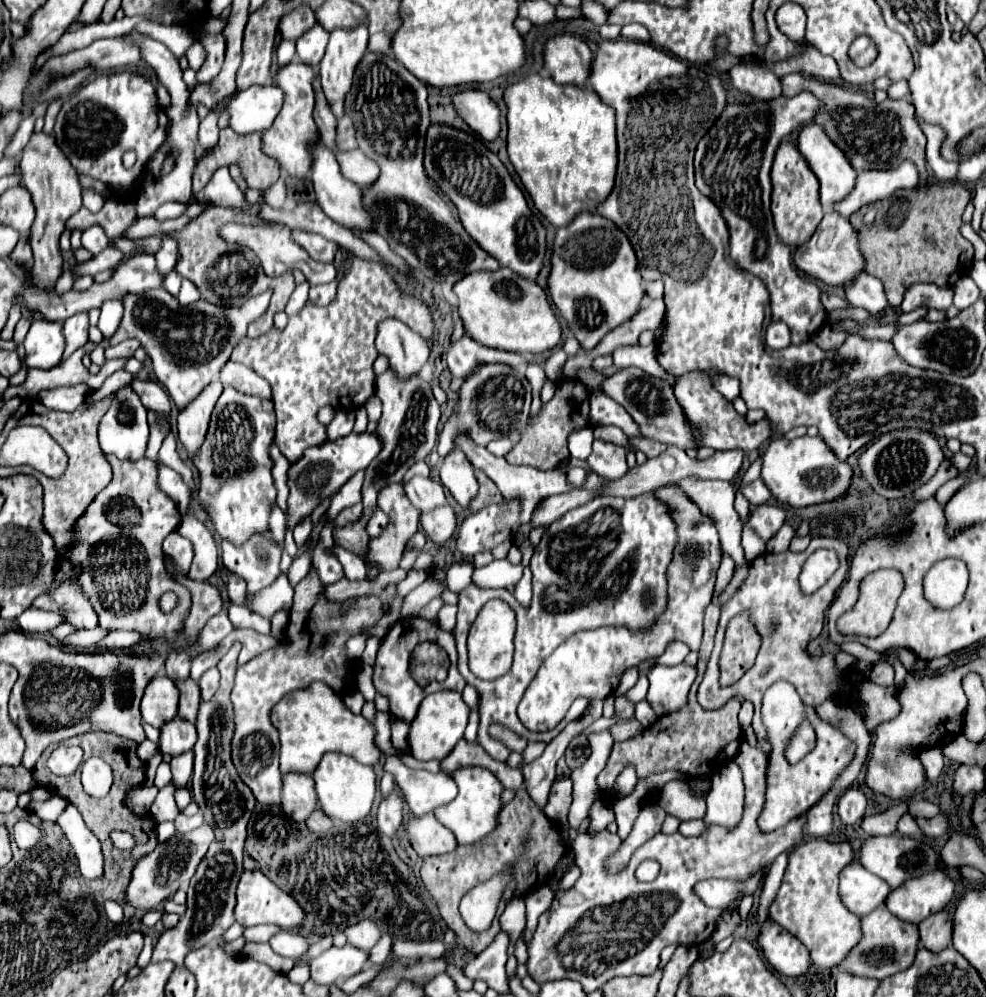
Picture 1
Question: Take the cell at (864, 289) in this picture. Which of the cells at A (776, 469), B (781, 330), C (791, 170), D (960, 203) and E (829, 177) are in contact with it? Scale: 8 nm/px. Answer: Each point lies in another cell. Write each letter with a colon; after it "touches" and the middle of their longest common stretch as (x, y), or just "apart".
A: apart
B: apart
C: apart
D: touches (883, 287)
E: apart

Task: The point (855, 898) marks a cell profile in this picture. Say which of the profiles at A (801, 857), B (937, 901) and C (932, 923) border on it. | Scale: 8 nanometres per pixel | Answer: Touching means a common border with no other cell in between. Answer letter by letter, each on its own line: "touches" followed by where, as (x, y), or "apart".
A: touches (841, 893)
B: touches (886, 897)
C: apart

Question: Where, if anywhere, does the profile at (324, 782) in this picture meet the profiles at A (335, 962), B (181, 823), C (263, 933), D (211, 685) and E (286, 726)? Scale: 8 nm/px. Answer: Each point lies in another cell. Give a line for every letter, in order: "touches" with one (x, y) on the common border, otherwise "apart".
A: apart
B: apart
C: apart
D: apart
E: touches (344, 754)

